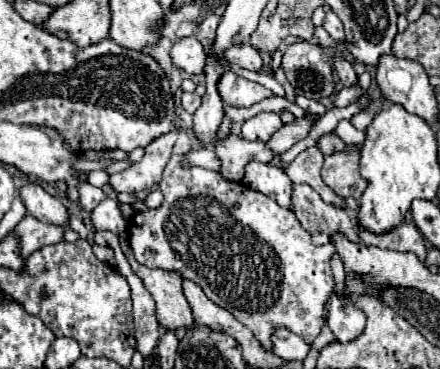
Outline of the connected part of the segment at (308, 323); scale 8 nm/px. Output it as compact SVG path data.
M172 155L164 177L160 181L160 191L164 201L158 209L148 209L136 213L128 223L128 241L134 251L134 259L150 269L168 269L180 273L184 279L194 281L210 301L230 311L242 325L246 325L256 339L266 347L270 345L270 335L276 325L290 329L306 343L312 343L320 333L324 321L324 305L334 289L334 277L330 269L330 257L334 255L332 243L318 249L296 221L290 209L276 205L270 197L248 189L242 183L226 181L218 171L208 171L202 167L186 167L184 155Z

